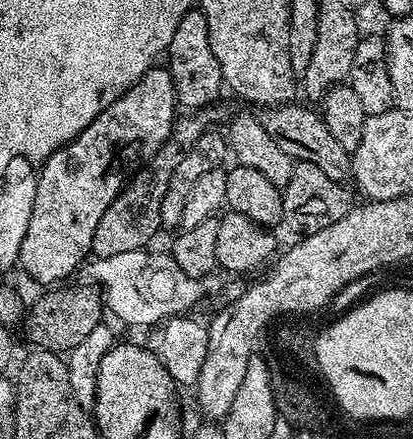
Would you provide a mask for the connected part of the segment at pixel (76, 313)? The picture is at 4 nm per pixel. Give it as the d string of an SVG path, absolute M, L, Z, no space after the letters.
M59 285L48 295L43 295L35 304L30 304L29 310L26 312L25 318L22 320L21 328L27 334L27 339L36 348L44 351L53 351L56 353L69 353L77 345L81 345L81 341L85 341L85 337L89 337L89 333L93 333L93 329L97 329L97 325L104 322L105 316L105 299L102 294L94 286L91 287L67 287L71 285Z

